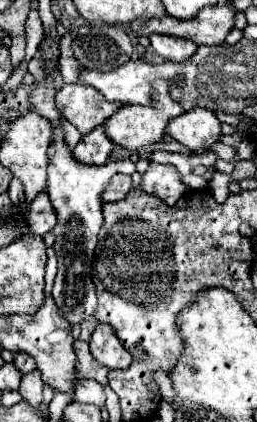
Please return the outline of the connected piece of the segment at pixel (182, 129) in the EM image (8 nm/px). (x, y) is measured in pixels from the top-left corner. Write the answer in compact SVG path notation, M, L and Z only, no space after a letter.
M195 107L175 117L167 125L167 135L185 145L195 153L207 151L211 145L219 143L221 137L221 121L209 109Z

